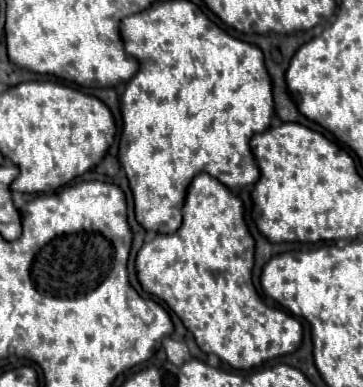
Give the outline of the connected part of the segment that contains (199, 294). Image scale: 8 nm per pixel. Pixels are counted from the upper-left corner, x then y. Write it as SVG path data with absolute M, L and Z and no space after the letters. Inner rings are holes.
M201 173L187 189L181 227L173 235L155 235L135 257L137 281L143 291L159 297L171 311L175 311L183 325L193 333L201 351L215 353L221 361L241 371L249 371L273 357L295 351L303 337L301 323L293 315L267 307L257 295L251 283L253 249L253 237L243 219L243 203L217 179Z

